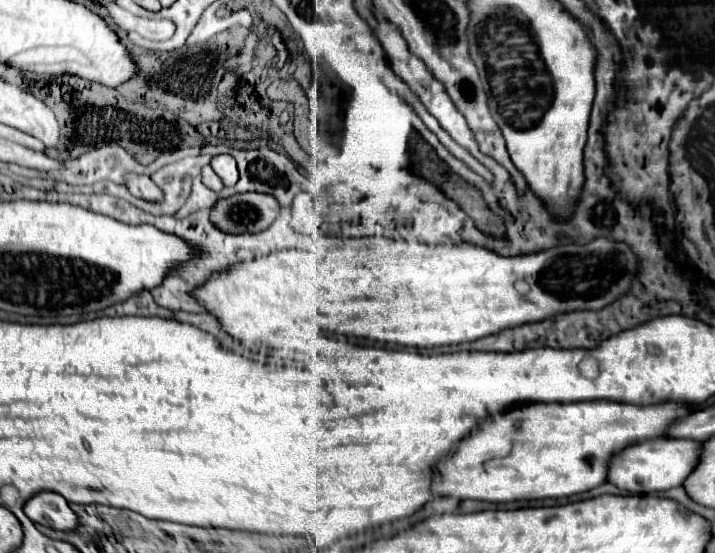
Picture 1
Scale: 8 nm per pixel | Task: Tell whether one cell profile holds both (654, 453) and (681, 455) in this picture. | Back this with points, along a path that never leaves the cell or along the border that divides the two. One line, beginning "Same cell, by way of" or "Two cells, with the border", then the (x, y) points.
Same cell, by way of (667, 460)

